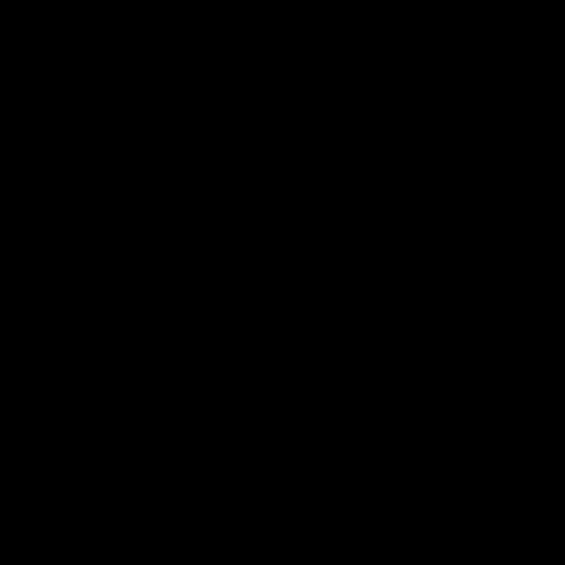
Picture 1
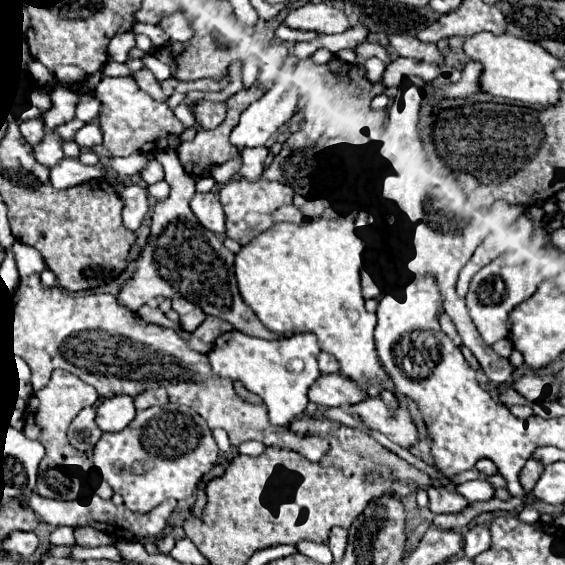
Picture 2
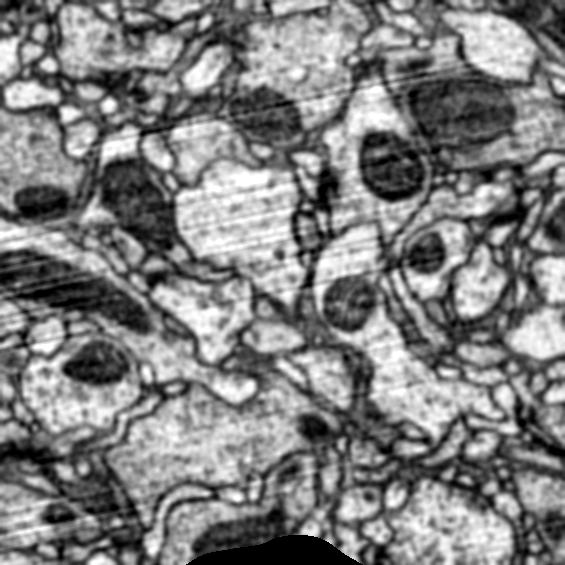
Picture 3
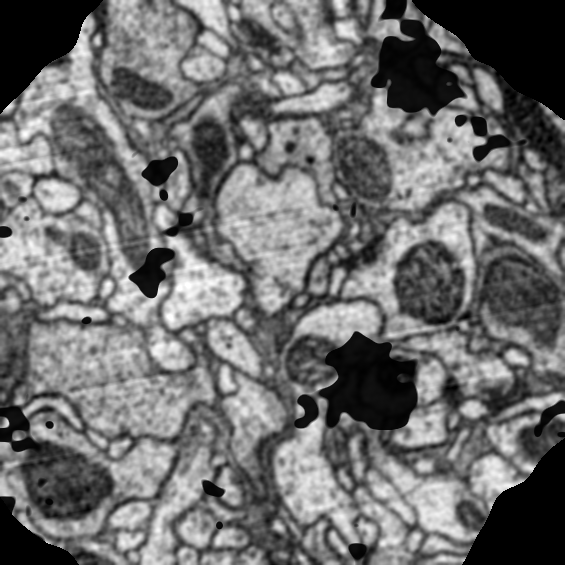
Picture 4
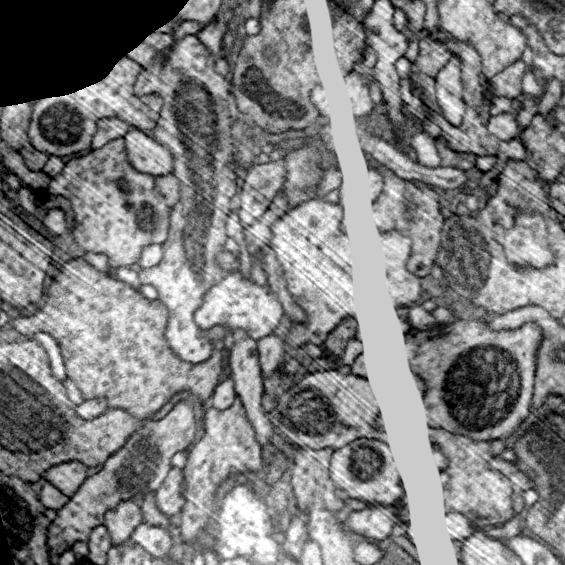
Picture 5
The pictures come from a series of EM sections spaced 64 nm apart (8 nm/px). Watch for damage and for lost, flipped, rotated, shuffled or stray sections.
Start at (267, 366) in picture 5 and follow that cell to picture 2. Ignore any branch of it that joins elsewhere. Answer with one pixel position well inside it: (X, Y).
(327, 365)

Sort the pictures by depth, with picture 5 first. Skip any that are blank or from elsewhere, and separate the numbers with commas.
5, 4, 3, 2

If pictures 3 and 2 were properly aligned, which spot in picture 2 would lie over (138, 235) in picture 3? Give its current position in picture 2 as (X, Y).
(200, 301)

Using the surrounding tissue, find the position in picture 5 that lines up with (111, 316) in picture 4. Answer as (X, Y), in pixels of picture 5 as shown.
(144, 285)

